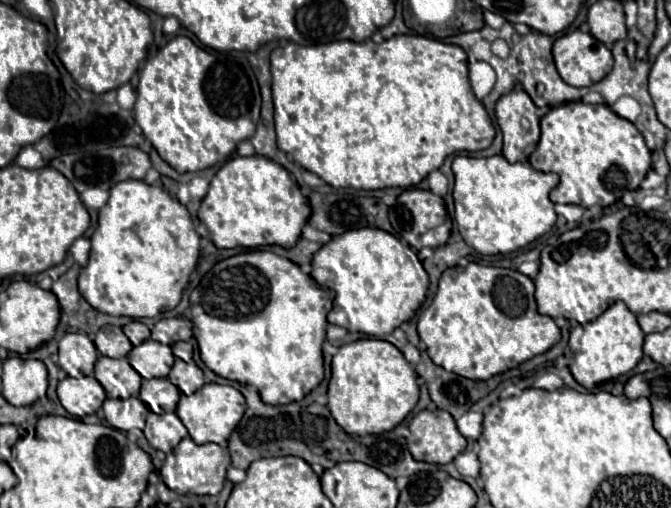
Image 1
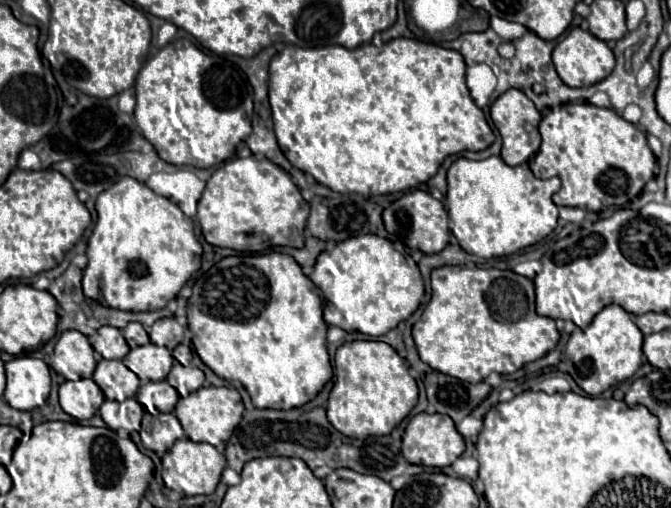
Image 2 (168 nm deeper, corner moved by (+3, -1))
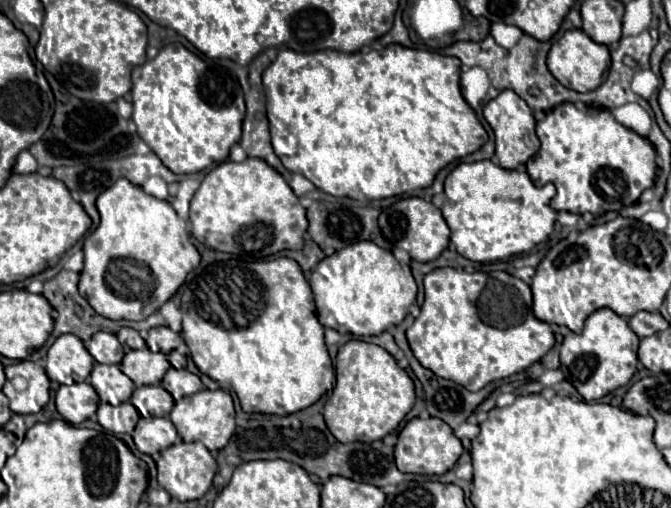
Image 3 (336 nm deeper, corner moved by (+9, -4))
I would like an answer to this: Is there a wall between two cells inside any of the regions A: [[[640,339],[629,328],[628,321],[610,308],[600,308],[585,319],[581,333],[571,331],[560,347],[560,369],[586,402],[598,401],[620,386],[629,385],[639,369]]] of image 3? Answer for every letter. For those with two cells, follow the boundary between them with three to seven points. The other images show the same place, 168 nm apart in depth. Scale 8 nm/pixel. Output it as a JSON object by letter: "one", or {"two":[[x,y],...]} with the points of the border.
{"A":"one"}

